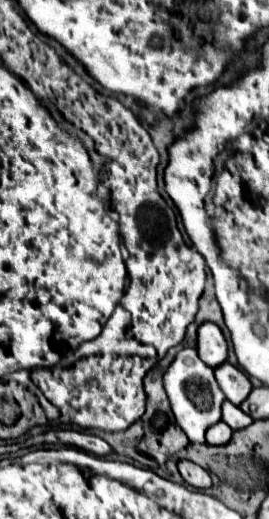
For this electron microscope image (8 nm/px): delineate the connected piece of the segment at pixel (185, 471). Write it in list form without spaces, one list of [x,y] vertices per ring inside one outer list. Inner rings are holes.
[[[180,460],[178,462],[178,472],[194,488],[208,488],[210,482],[212,482],[210,474],[202,466],[198,466],[198,464],[190,462],[190,460]]]

